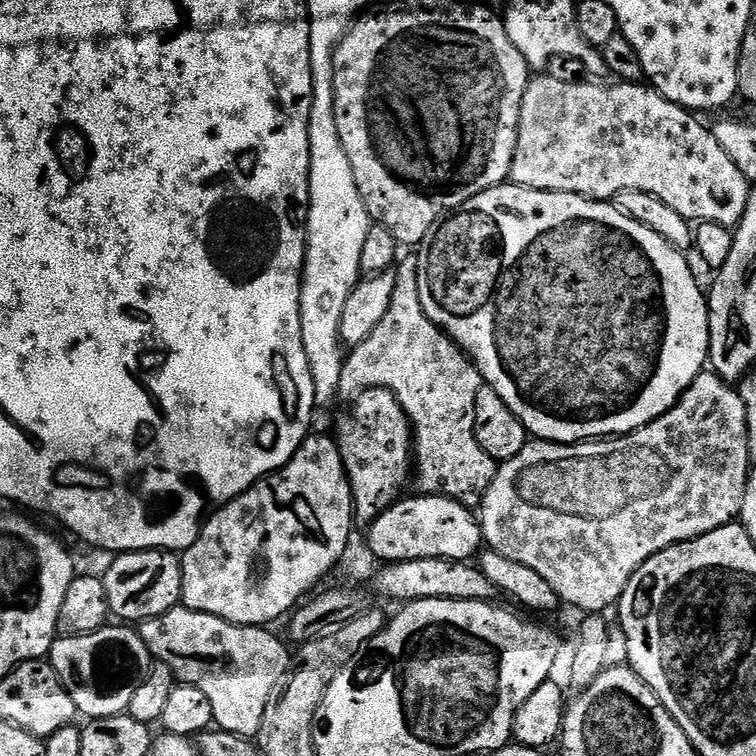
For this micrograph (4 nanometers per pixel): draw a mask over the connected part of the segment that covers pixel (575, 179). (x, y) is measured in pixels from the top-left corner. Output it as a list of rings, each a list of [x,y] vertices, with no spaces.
[[[547,74],[533,75],[528,81],[526,94],[522,98],[522,110],[518,118],[518,138],[516,139],[516,149],[512,159],[511,183],[523,188],[542,190],[543,192],[569,192],[570,194],[586,196],[589,200],[602,200],[605,202],[611,201],[612,197],[617,196],[620,192],[638,190],[646,194],[654,194],[654,198],[662,198],[662,202],[666,202],[666,206],[670,206],[670,210],[678,210],[678,214],[682,214],[682,218],[686,218],[690,222],[702,224],[714,222],[723,228],[735,229],[746,210],[750,181],[744,176],[742,170],[734,164],[730,155],[721,151],[718,138],[715,137],[713,129],[709,125],[699,124],[695,118],[697,119],[691,111],[672,101],[668,101],[655,88],[645,86],[643,83],[589,82],[587,79],[576,82],[558,82],[557,79]]]

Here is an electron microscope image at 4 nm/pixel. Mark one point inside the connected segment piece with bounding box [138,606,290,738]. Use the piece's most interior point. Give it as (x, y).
(238, 667)

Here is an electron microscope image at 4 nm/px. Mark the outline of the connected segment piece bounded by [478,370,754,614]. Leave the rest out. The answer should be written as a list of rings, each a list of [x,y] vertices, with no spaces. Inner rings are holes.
[[[705,370],[694,378],[694,382],[680,395],[680,400],[666,414],[662,414],[654,422],[634,430],[628,436],[601,438],[591,442],[578,444],[553,444],[551,440],[528,442],[516,457],[503,461],[496,469],[494,482],[486,490],[483,500],[478,505],[480,535],[483,543],[491,551],[502,554],[502,558],[510,558],[514,562],[522,562],[522,566],[530,566],[550,586],[554,586],[554,594],[562,602],[580,606],[587,614],[607,613],[607,608],[619,605],[620,596],[626,590],[630,578],[654,554],[666,550],[671,544],[681,544],[687,540],[696,540],[710,530],[718,530],[722,526],[733,523],[742,510],[742,502],[748,485],[748,473],[754,457],[748,445],[748,419],[746,406],[742,402],[739,391],[729,381],[723,380],[718,373]]]

